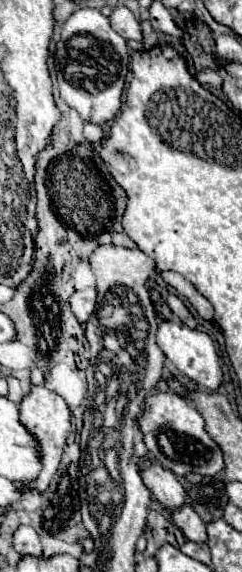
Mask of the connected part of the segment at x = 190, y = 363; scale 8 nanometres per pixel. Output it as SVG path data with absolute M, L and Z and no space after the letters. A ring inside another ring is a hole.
M165 320L165 322L159 324L157 344L163 350L163 354L175 364L175 368L181 374L185 374L187 378L191 378L199 388L217 390L217 386L223 380L223 372L221 372L221 366L219 366L215 344L213 344L213 340L205 332L191 330L191 328L187 328L179 320Z

